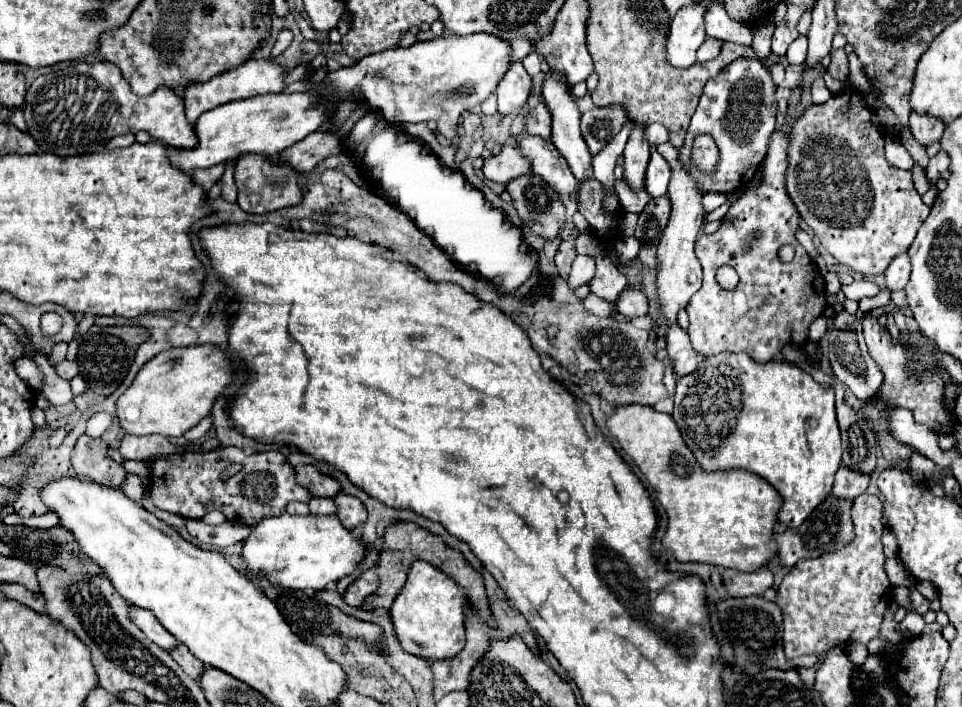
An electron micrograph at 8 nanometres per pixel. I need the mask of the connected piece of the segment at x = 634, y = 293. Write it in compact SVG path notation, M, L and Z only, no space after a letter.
M625 288L616 301L617 310L632 319L648 312L648 299L638 290Z

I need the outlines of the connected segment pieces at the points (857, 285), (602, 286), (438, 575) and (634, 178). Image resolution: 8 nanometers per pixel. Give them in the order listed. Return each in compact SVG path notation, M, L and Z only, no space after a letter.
M854 281L850 285L842 287L845 296L850 300L859 301L863 297L873 297L879 293L877 284L870 281Z
M603 252L597 256L597 274L591 282L591 292L607 302L615 302L619 292L627 286L627 278L615 268L609 256Z
M415 560L407 572L407 582L391 606L395 634L405 652L429 660L453 658L465 646L465 608L467 596L461 594L457 582L429 562Z
M635 124L635 130L623 152L623 158L625 158L623 178L629 186L629 190L633 190L633 192L645 190L645 172L647 172L647 164L649 164L649 156L651 156L651 148L647 148L647 144L643 142L643 130L645 130L645 126Z

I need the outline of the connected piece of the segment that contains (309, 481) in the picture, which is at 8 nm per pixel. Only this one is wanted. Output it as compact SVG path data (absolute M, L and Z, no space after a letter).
M303 466L301 470L297 470L297 484L307 488L317 498L333 498L341 490L335 478L321 474L313 466Z

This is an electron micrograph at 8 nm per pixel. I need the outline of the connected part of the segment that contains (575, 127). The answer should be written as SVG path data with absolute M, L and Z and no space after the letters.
M551 74L549 80L545 80L543 84L543 96L545 96L545 102L547 102L547 108L551 108L551 116L553 116L553 138L551 142L555 144L555 148L559 150L559 154L567 160L573 176L583 184L587 182L589 178L593 178L593 156L581 136L581 130L579 130L579 110L577 110L577 104L571 100L571 94L569 94L569 86L563 82L563 76L561 74Z

